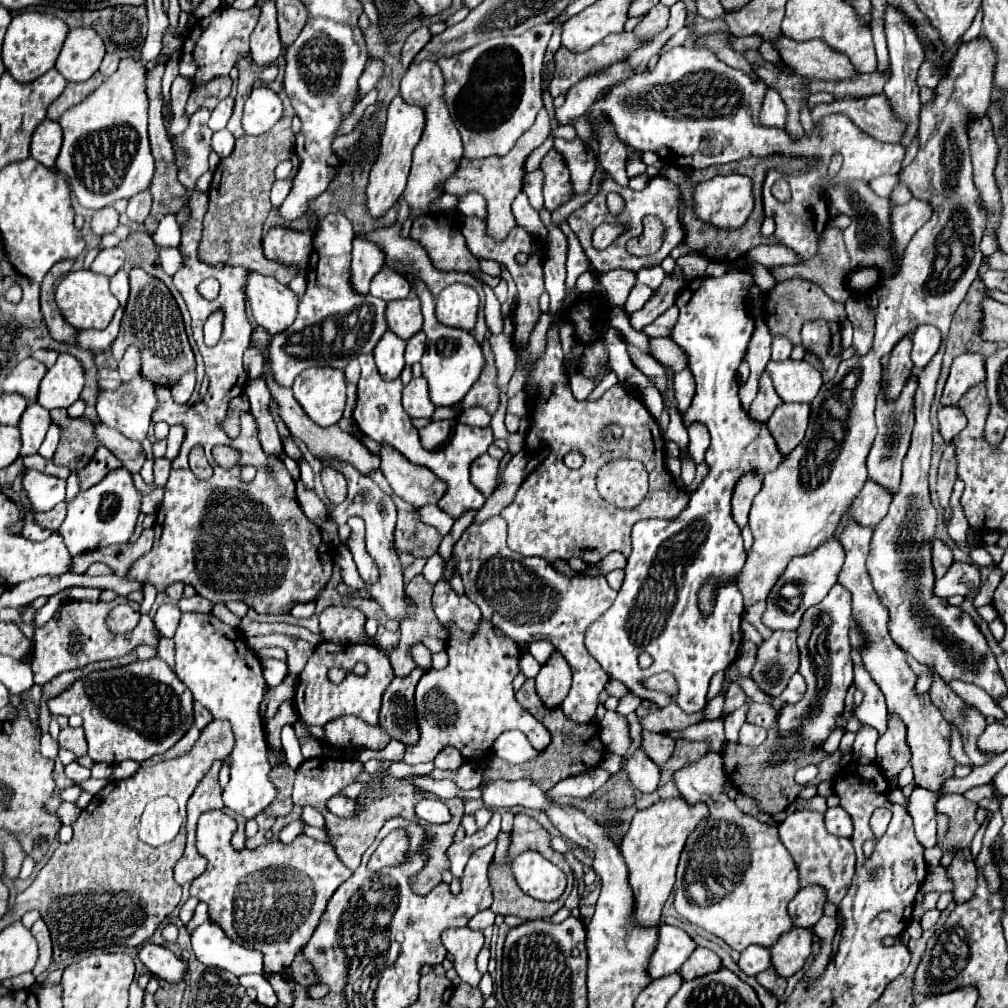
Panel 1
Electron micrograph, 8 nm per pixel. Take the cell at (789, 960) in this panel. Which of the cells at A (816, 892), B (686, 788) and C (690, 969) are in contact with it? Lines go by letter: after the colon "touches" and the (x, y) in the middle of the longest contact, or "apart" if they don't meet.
A: touches (803, 926)
B: touches (780, 936)
C: apart

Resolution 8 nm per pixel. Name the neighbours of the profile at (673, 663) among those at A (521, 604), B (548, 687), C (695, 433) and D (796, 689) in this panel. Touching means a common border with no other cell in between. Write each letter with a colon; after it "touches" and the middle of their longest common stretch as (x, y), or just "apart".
A: touches (588, 630)
B: apart
C: touches (707, 430)
D: apart

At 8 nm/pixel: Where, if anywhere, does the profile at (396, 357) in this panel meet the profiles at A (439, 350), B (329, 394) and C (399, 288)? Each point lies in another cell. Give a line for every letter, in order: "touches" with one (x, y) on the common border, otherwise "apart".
A: apart
B: apart
C: apart

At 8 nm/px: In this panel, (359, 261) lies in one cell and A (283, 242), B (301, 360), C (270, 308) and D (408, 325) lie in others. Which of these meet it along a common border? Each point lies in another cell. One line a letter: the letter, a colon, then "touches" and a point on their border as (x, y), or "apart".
A: apart
B: touches (350, 270)
C: apart
D: apart

